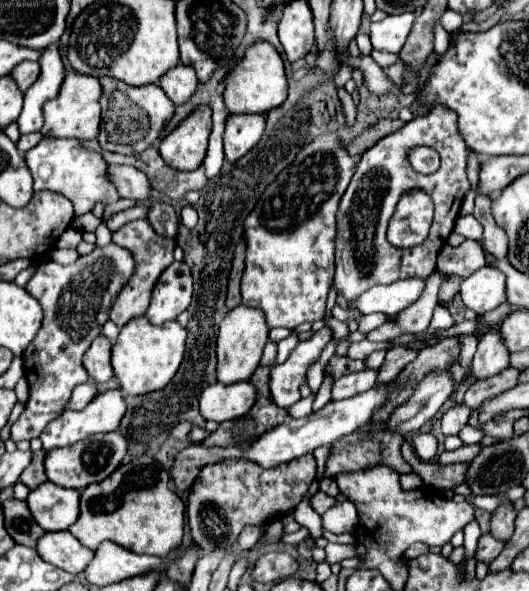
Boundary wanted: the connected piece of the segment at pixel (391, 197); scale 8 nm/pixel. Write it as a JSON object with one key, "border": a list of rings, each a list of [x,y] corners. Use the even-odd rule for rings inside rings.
{"border":[[[435,103],[427,115],[421,115],[421,117],[415,117],[415,119],[407,121],[401,129],[397,129],[395,133],[389,133],[389,137],[383,137],[381,141],[377,141],[377,145],[373,145],[369,151],[365,151],[361,155],[361,161],[355,169],[355,175],[353,175],[345,195],[341,197],[339,211],[337,211],[335,281],[333,281],[333,287],[335,287],[337,295],[341,295],[347,301],[349,307],[355,307],[357,297],[361,297],[373,285],[395,283],[395,281],[407,279],[407,277],[427,277],[435,271],[437,253],[445,245],[447,237],[451,235],[455,219],[457,219],[459,209],[461,209],[461,201],[463,201],[465,193],[469,191],[469,179],[467,179],[467,173],[465,173],[465,165],[467,165],[465,159],[467,159],[467,145],[465,145],[459,129],[457,129],[457,113],[453,109],[449,109],[447,105],[443,105],[443,103]],[[415,145],[427,145],[427,147],[439,149],[441,167],[435,173],[421,175],[421,173],[411,169],[411,165],[407,163],[407,151]],[[413,187],[425,189],[425,193],[431,195],[431,199],[435,203],[435,219],[433,219],[433,225],[431,225],[431,231],[429,231],[427,239],[421,245],[401,249],[401,247],[395,247],[395,245],[387,243],[385,231],[387,231],[387,221],[393,215],[393,209],[395,209],[401,193],[407,191],[407,189],[413,189]]]}

